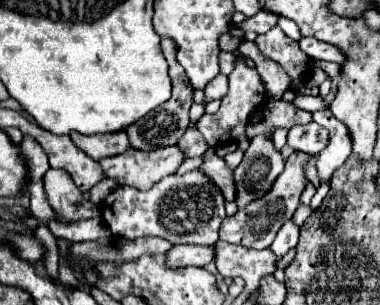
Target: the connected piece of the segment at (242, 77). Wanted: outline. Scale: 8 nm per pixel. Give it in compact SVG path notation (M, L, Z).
M238 56L238 58L236 58L234 70L232 70L232 74L228 76L228 78L230 78L230 88L228 88L228 94L222 98L220 110L218 110L216 114L204 114L204 116L198 120L198 124L196 124L196 128L200 130L200 134L204 136L204 140L208 142L208 146L228 144L228 142L238 140L238 136L242 136L244 128L248 126L250 116L252 116L256 110L264 108L264 104L266 104L266 98L268 98L268 96L266 96L266 84L264 84L262 76L258 74L256 66L250 68L250 66L246 64L246 60L248 60L248 58L244 58L244 56Z

